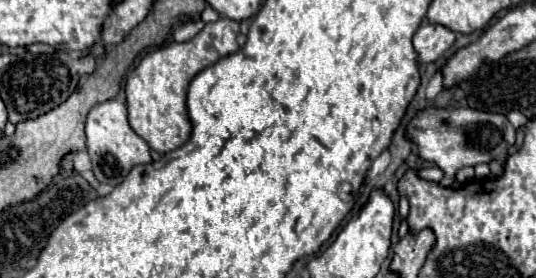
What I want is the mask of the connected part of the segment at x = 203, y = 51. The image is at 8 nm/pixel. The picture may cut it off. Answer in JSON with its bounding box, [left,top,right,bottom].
[124,17,240,155]

